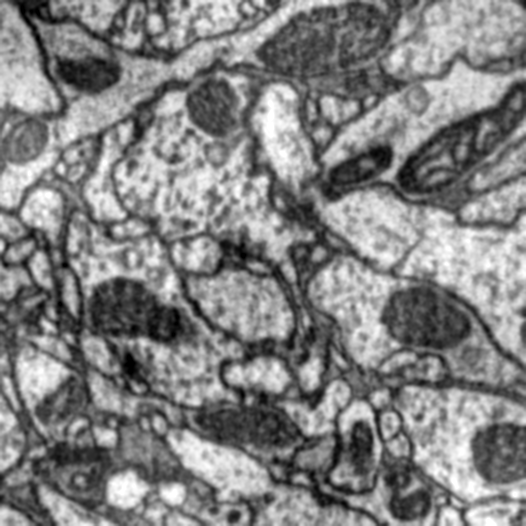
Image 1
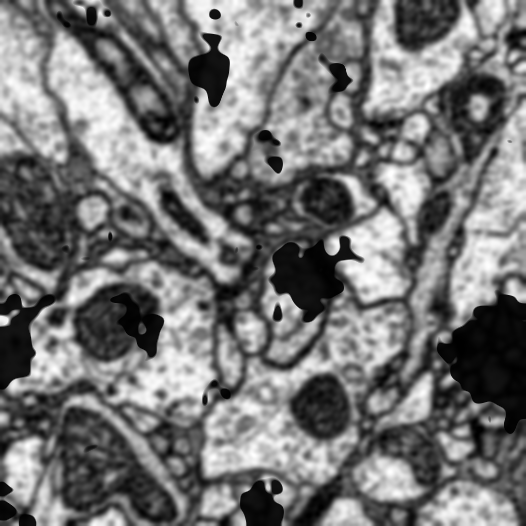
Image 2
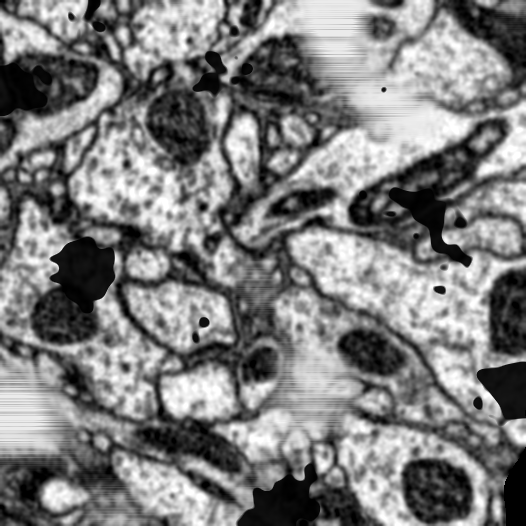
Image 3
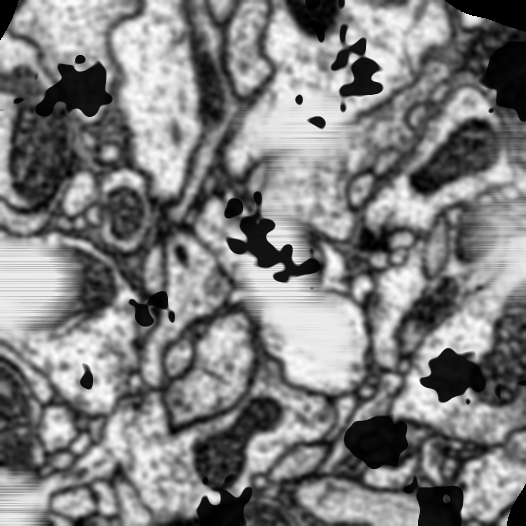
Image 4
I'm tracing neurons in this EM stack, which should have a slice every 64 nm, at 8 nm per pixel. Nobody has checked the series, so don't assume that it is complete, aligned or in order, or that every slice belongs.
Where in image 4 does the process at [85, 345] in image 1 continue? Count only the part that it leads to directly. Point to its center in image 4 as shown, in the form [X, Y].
[302, 460]

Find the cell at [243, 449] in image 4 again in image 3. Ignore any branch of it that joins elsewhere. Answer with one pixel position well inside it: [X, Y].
[37, 301]

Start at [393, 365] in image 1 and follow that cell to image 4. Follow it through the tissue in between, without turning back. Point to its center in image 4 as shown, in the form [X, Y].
[361, 189]

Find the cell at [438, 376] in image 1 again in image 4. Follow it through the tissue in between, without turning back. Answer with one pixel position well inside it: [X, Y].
[387, 158]

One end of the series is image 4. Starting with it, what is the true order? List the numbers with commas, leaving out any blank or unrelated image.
4, 2, 3, 1

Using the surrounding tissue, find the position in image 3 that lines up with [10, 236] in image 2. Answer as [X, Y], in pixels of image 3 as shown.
[283, 40]

